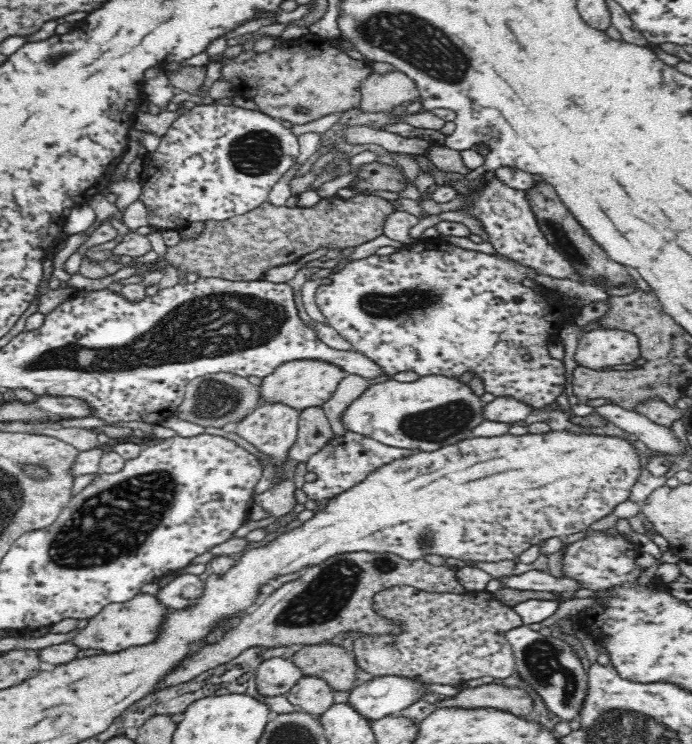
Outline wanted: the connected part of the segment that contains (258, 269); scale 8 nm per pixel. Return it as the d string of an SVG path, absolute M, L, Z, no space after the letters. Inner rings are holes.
M357 193L350 199L338 196L320 199L310 208L274 206L270 202L263 202L260 206L250 210L249 213L229 218L225 221L206 221L202 232L191 239L180 239L176 246L167 246L163 259L159 262L164 269L166 264L175 266L179 272L190 278L218 278L228 281L258 281L274 266L292 264L312 254L320 248L324 250L342 250L354 248L364 242L370 242L378 236L385 234L384 222L386 216L396 212L396 207L390 201L375 195Z

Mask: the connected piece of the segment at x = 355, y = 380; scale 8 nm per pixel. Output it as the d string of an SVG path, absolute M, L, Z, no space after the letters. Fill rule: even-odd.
M347 373L344 378L338 383L334 394L322 404L322 409L328 417L328 422L336 435L346 434L346 428L341 421L341 416L344 410L349 407L351 402L354 402L368 387L369 380L362 376Z

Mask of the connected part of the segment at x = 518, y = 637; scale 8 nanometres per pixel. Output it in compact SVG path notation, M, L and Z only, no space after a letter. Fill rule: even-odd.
M526 625L505 632L505 637L513 648L515 672L524 682L528 682L535 695L545 702L546 708L560 721L570 722L578 718L588 694L588 675L574 647L552 635L545 637Z

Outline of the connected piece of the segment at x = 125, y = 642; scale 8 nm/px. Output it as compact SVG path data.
M138 593L129 601L104 606L99 614L89 619L86 628L78 631L71 642L80 649L94 648L108 654L122 652L132 646L146 646L158 638L158 632L163 628L165 617L171 610L158 599L158 595Z

